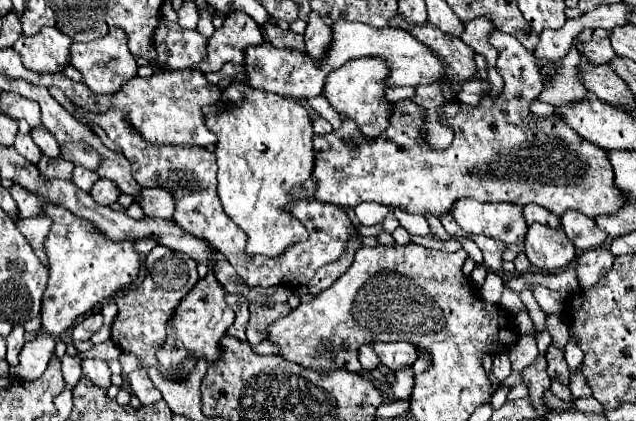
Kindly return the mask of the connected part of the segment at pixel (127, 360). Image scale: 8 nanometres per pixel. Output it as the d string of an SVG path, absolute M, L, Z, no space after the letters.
M121 353L119 363L121 363L121 367L123 367L123 375L127 375L129 371L135 371L135 369L139 369L139 367L143 367L141 361L139 361L135 355L131 355L131 353Z

